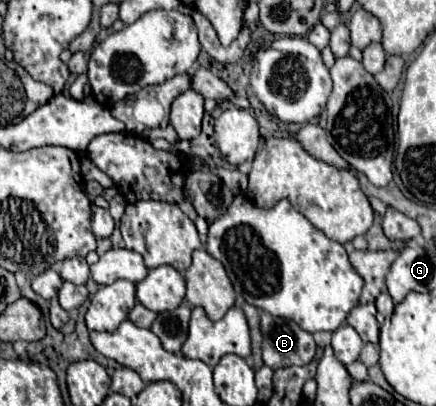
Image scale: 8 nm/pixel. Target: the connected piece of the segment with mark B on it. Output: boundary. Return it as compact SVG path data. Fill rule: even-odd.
M262 313L262 357L272 369L290 365L308 365L316 355L312 333L300 329L294 321Z

